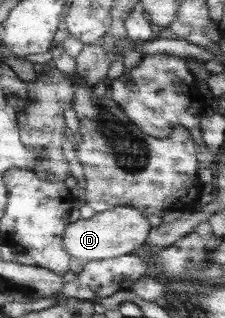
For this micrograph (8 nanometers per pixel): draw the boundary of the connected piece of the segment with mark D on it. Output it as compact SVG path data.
M117 206L94 213L90 219L73 216L61 235L61 247L64 253L72 257L72 260L78 261L80 265L84 265L90 261L110 259L138 251L151 227L137 210L126 206Z

